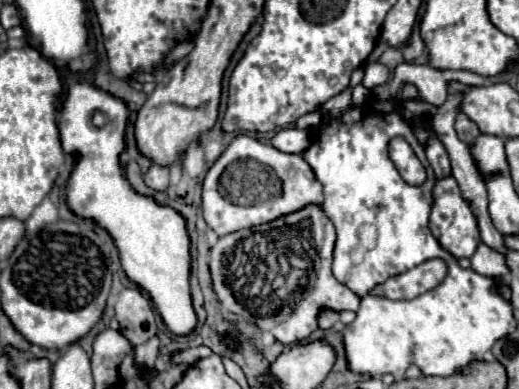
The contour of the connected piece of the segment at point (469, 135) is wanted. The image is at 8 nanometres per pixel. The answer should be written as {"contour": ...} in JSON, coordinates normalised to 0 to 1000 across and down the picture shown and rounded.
{"contour":[[[884,290],[884,296],[881,296],[877,332],[881,332],[884,357],[888,357],[892,368],[900,368],[900,373],[908,373],[908,368],[927,347],[923,326],[919,326],[919,321],[915,321],[915,316],[896,296],[896,290]]]}

